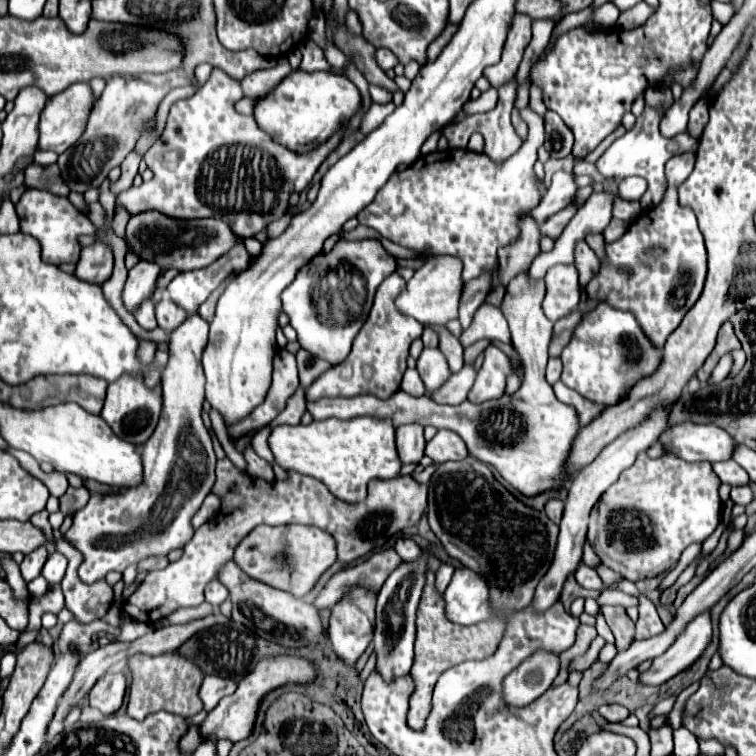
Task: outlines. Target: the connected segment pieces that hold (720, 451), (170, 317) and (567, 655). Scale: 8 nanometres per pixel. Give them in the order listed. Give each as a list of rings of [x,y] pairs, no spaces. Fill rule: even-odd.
[[[678,424],[660,436],[664,448],[682,460],[724,462],[736,452],[736,440],[716,424]]]
[[[160,300],[156,304],[156,320],[158,326],[164,328],[166,332],[172,332],[176,326],[180,326],[186,320],[186,310],[182,310],[180,306],[176,306],[172,300]]]
[[[580,624],[578,634],[576,634],[576,644],[574,644],[570,650],[566,650],[566,652],[560,654],[560,660],[562,660],[562,670],[560,670],[560,672],[562,672],[564,676],[566,676],[564,668],[566,668],[568,660],[574,658],[574,656],[578,656],[578,654],[584,654],[586,648],[588,648],[588,644],[590,644],[594,638],[596,638],[596,628],[594,628],[594,626],[588,626],[588,624]]]

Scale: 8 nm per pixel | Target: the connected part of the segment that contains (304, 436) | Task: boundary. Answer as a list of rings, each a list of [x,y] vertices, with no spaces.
[[[352,418],[322,420],[308,426],[276,426],[268,438],[276,462],[284,470],[296,470],[324,482],[328,490],[344,502],[360,502],[366,498],[370,480],[390,480],[400,474],[402,462],[396,450],[394,426],[388,418]]]

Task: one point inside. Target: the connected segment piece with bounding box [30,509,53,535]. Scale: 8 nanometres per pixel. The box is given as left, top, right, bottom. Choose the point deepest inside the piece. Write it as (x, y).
(40, 520)

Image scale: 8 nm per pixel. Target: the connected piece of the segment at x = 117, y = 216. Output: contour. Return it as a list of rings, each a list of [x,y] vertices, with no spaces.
[[[118,207],[115,211],[112,229],[116,235],[125,239],[125,228],[130,216],[123,207]]]

